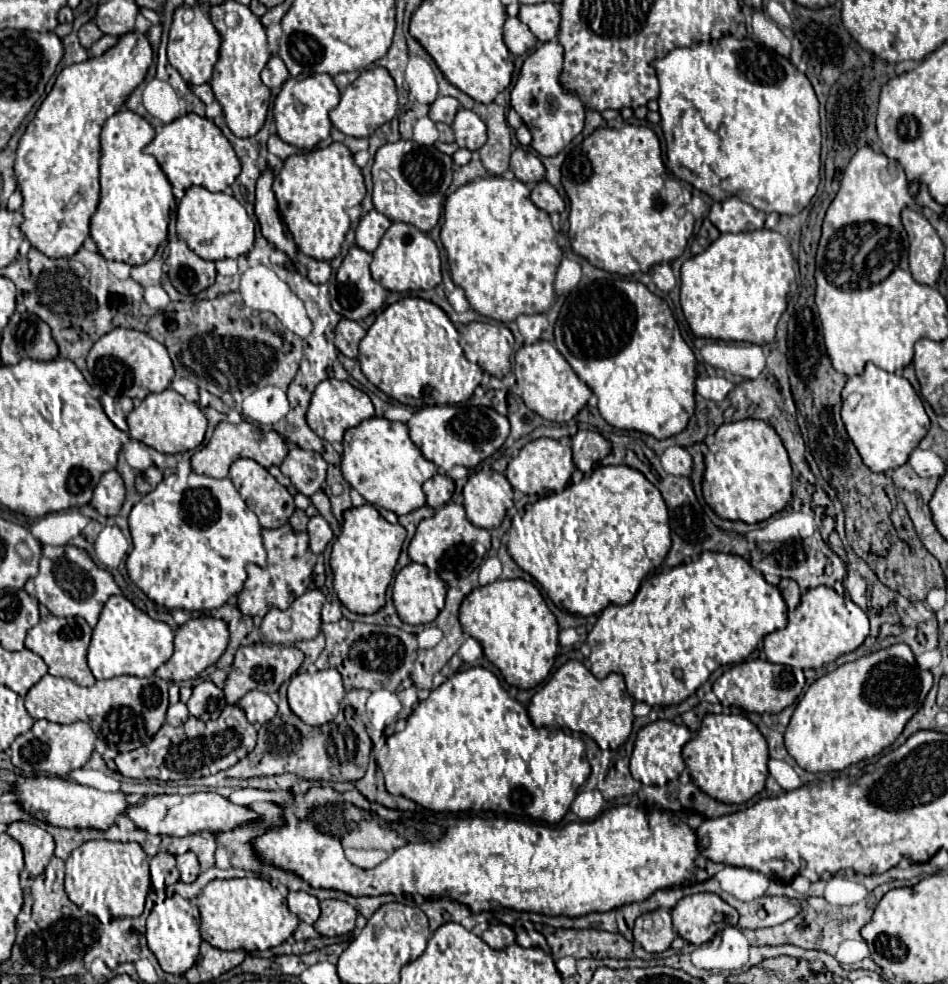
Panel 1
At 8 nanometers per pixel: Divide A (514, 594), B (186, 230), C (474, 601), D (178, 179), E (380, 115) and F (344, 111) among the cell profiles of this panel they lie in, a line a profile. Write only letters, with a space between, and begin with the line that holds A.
A C
B
D
E F

